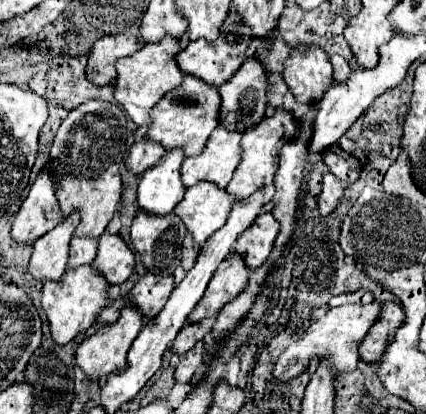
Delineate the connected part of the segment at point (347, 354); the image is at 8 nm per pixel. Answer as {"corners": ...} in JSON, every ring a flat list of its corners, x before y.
{"corners":[[373,301,367,305,361,303,347,303,341,307,333,307,327,311,327,315,323,315,321,319,313,321,309,325,309,329,303,333,303,337,299,341,295,341,291,347,287,347,285,353,281,353,281,357,275,363,273,375,279,381,291,381,293,377,297,377,299,373,303,373,313,357,325,357,331,363,331,369,335,375,353,371,359,363,359,345,361,339,365,339,365,333,369,333,369,327,377,321,377,313,381,313,381,303]]}

